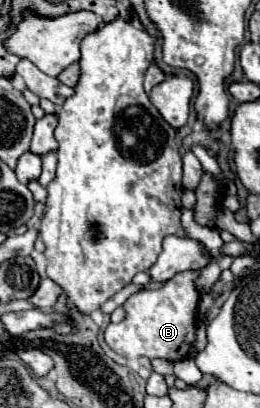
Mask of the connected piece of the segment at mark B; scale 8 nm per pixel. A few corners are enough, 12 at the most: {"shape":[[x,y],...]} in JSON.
{"shape":[[199,271],[123,305],[105,341],[127,359],[175,363],[195,339]]}

